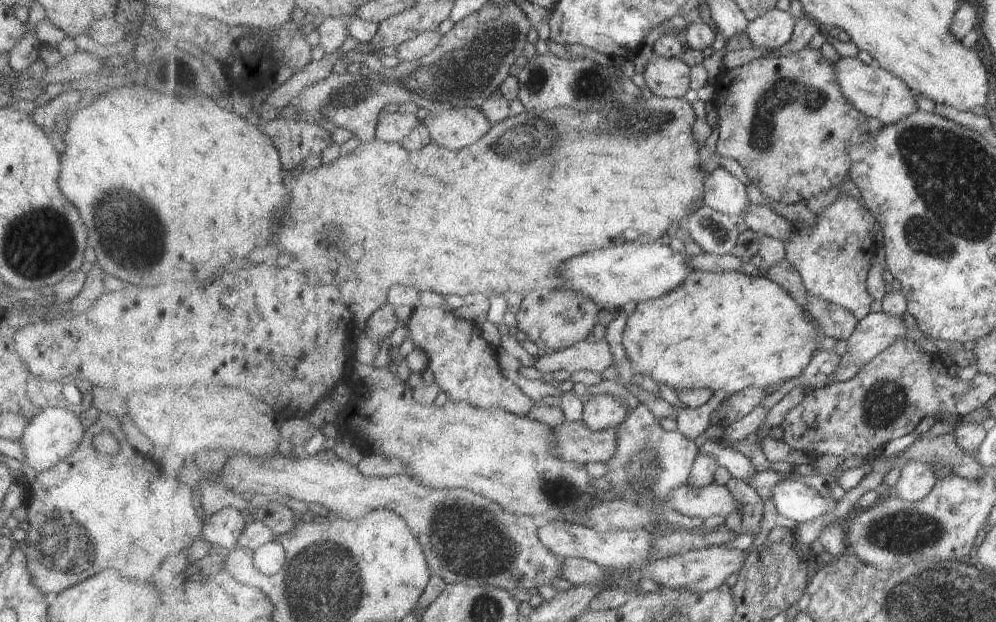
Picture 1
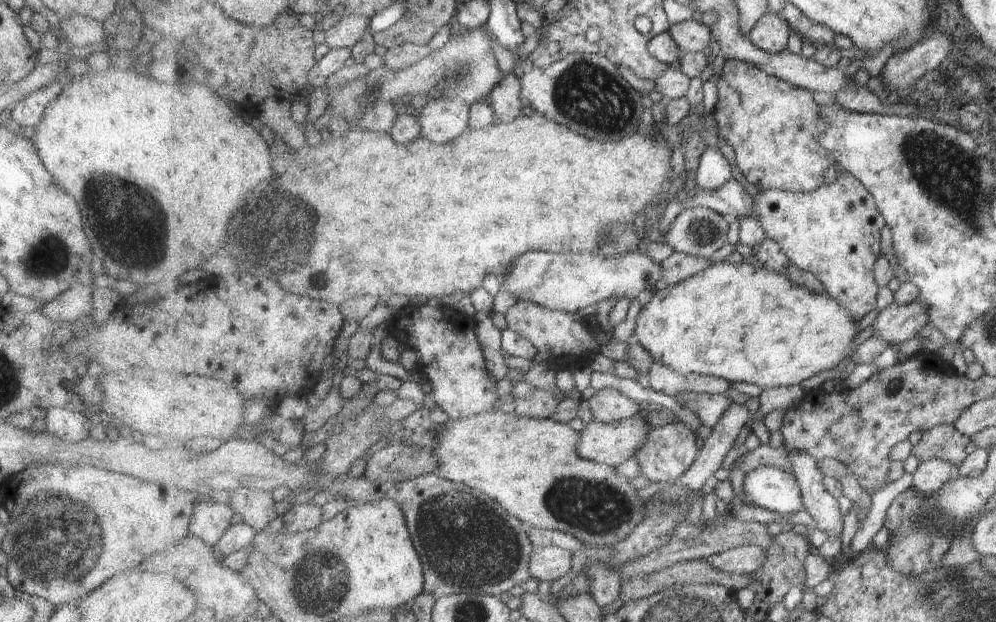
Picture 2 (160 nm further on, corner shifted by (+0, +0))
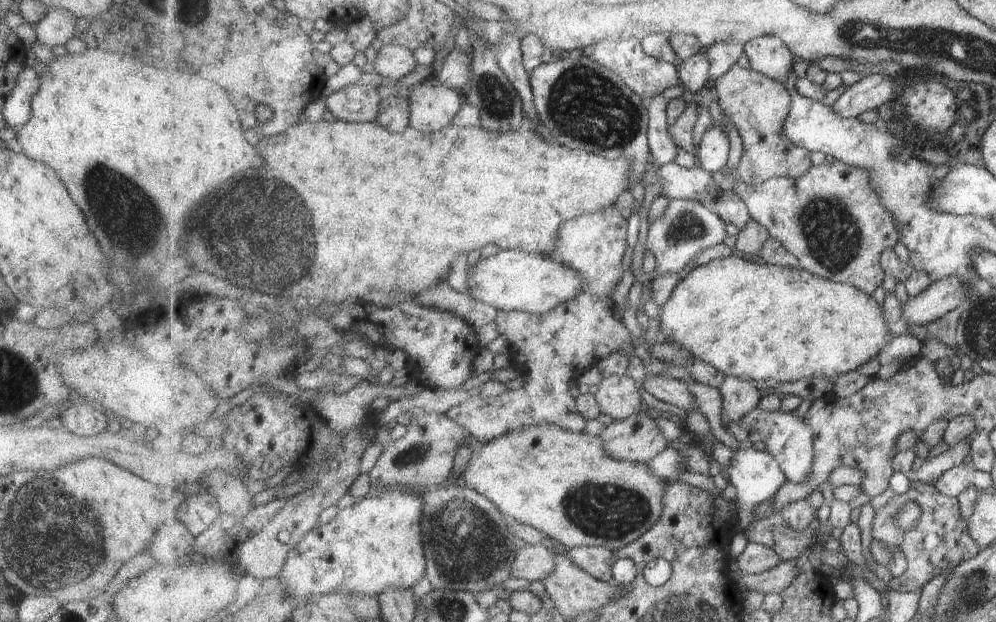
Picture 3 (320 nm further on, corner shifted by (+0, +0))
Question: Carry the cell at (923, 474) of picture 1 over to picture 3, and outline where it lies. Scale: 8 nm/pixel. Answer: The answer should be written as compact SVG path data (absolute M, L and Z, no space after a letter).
M967 439L948 449L945 453L924 460L915 478L925 484L934 485L945 472L956 468L969 451Z

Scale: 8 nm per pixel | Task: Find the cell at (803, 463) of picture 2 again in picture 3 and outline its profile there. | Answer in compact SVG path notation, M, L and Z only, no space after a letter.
M755 408L747 416L743 416L741 422L733 422L725 430L743 446L746 444L753 445L757 441L765 443L768 452L779 462L788 480L805 484L809 480L811 472L813 472L813 462L815 460L813 430L805 424L807 422L804 418L795 416L793 412L781 412L779 409L767 412L763 408Z

